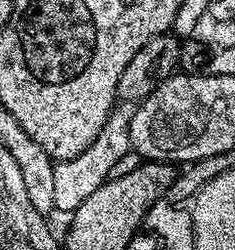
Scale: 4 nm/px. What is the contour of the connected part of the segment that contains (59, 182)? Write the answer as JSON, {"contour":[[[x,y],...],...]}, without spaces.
{"contour":[[[119,102],[107,117],[104,129],[100,129],[96,141],[92,141],[92,145],[88,145],[88,149],[84,149],[80,157],[55,162],[52,173],[54,205],[59,212],[62,210],[73,213],[77,207],[84,205],[84,201],[88,201],[88,197],[92,197],[92,193],[96,193],[96,189],[100,189],[100,185],[104,185],[106,180],[115,174],[114,166],[126,154],[131,154],[130,126],[134,109],[135,104]]]}

